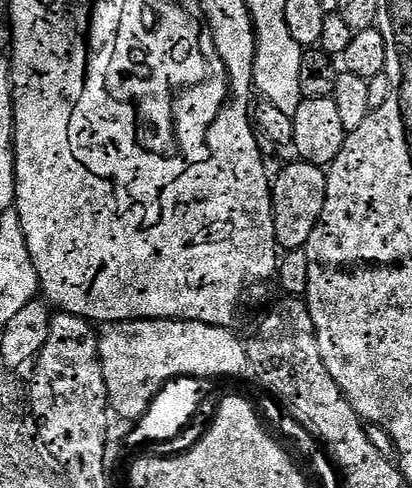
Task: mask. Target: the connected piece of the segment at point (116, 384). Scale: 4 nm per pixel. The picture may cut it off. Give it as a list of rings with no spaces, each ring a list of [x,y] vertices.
[[[133,320],[119,330],[108,330],[99,337],[100,365],[108,387],[108,403],[111,411],[124,420],[139,421],[145,416],[152,400],[171,380],[186,376],[213,378],[212,376],[236,376],[248,368],[248,354],[243,343],[236,341],[236,332],[227,328],[215,328],[193,320]]]

